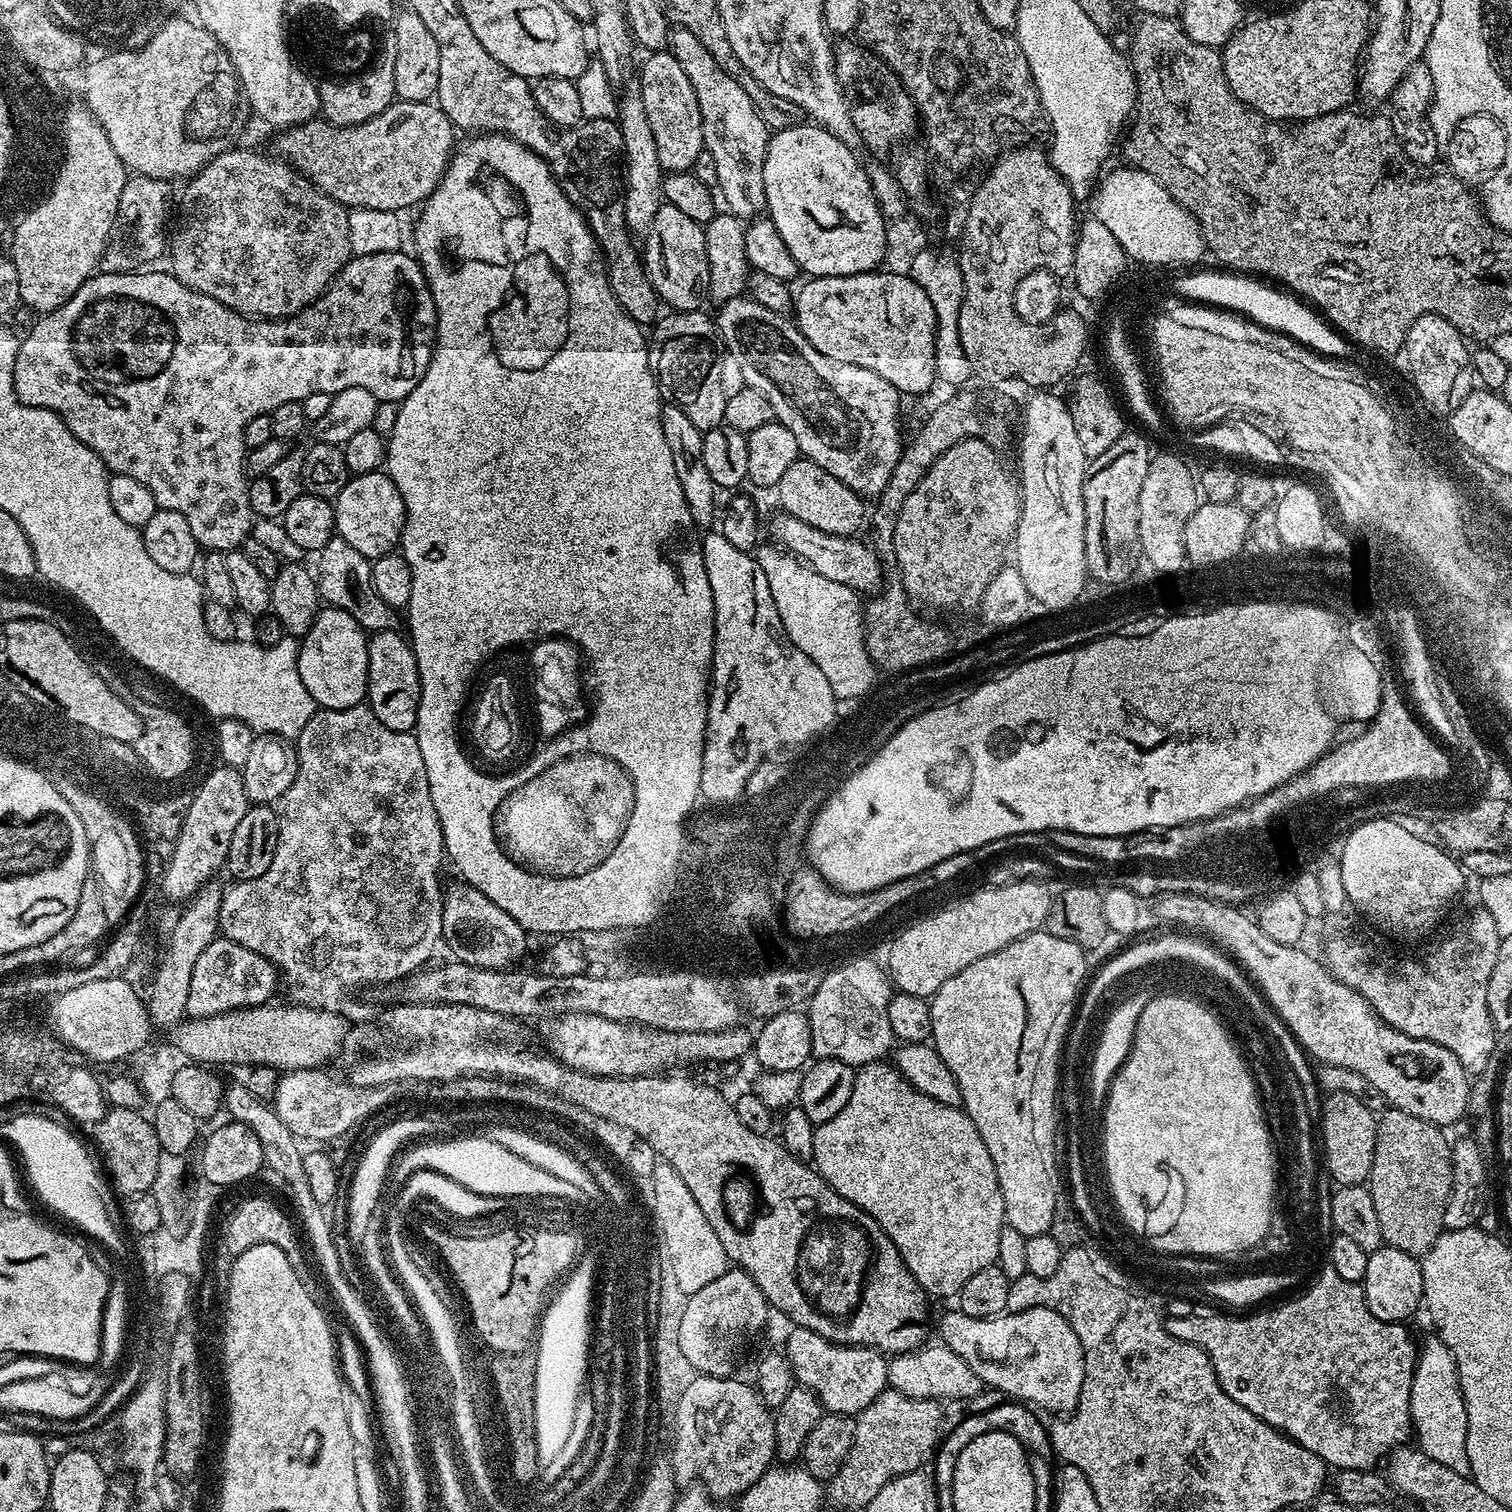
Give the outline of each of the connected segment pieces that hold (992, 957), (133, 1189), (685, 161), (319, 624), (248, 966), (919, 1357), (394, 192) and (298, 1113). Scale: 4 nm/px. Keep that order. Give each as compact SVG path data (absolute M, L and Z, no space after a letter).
M1043 930L1031 932L1028 936L1023 936L1020 940L1015 940L1010 946L990 954L986 958L978 958L978 962L970 962L966 970L958 970L950 982L942 982L942 986L936 991L935 996L931 997L932 1005L932 1038L931 1045L950 1066L950 1074L958 1082L960 1091L960 1102L972 1121L974 1126L978 1126L978 1134L982 1134L982 1142L986 1142L986 1150L990 1150L990 1158L994 1162L994 1170L998 1174L998 1186L1002 1190L1004 1199L1004 1219L1007 1224L1014 1226L1018 1234L1023 1236L1033 1236L1042 1234L1050 1230L1050 1222L1054 1222L1054 1210L1052 1196L1062 1196L1062 1180L1052 1180L1052 1172L1044 1168L1044 1160L1040 1160L1040 1152L1036 1152L1036 1140L1032 1140L1032 1124L1028 1124L1028 1084L1032 1084L1032 1068L1036 1068L1036 1052L1040 1052L1040 1044L1044 1044L1044 1032L1048 1032L1048 1024L1052 1024L1052 1016L1060 1012L1060 1004L1064 1000L1072 1000L1072 992L1077 992L1085 987L1084 979L1089 979L1088 960L1085 949L1078 947L1074 942L1066 942L1066 938L1054 938L1054 934Z
M109 1107L105 1111L102 1122L94 1126L94 1132L96 1132L97 1148L95 1151L98 1156L100 1151L99 1159L102 1161L103 1171L111 1187L117 1188L122 1194L121 1197L124 1198L151 1192L154 1178L157 1177L158 1160L161 1154L158 1134L154 1134L151 1119L143 1111L135 1112Z
M653 51L648 56L644 69L638 72L642 102L646 102L646 118L650 118L650 130L654 130L654 146L658 146L658 162L665 173L692 170L701 153L705 151L702 134L702 114L698 110L698 98L694 98L694 86L686 78L682 66L672 56L671 51Z
M325 607L316 615L310 631L298 644L298 674L302 674L302 686L312 696L312 700L321 709L352 708L364 704L368 694L368 638L369 633L346 610Z
M217 938L202 950L198 962L194 962L194 974L190 974L190 994L186 998L186 1010L193 1020L221 1016L227 1012L233 1012L239 1008L257 1008L260 1004L269 1003L276 992L276 987L281 987L282 977L275 966L262 954L254 954L254 950L246 950L233 940Z
M928 1342L912 1352L900 1352L888 1360L888 1387L919 1400L968 1400L982 1391L978 1374L944 1344Z
M397 99L390 106L386 106L386 110L382 110L382 114L374 114L374 118L370 118L370 122L362 122L358 126L342 126L331 124L329 120L323 118L313 118L305 122L305 124L295 124L293 128L283 129L279 133L280 136L276 140L276 148L279 159L289 163L297 172L308 177L317 188L322 189L330 198L334 198L338 203L343 204L345 208L351 210L355 208L365 208L366 210L384 210L392 211L397 214L403 213L403 208L415 209L417 206L423 205L429 194L440 185L440 179L444 176L444 171L452 158L454 151L454 143L452 144L452 132L454 133L454 125L448 120L448 116L435 103L426 100L401 100Z
M307 1068L283 1073L277 1082L274 1107L282 1120L301 1141L336 1142L347 1137L351 1128L359 1129L380 1108L395 1098L395 1090L384 1084L378 1088L362 1088L347 1079L339 1080L324 1068Z

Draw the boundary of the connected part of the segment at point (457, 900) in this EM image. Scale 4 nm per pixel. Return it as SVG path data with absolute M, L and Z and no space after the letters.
M449 883L443 891L442 938L447 951L458 952L464 960L482 969L513 967L526 950L528 933L510 914L494 904L479 890L468 892L464 886Z

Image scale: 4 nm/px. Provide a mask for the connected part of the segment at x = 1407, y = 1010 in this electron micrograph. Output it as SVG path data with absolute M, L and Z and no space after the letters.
M1476 910L1465 922L1461 932L1456 932L1449 940L1442 941L1433 952L1420 957L1404 954L1400 960L1384 965L1360 962L1355 966L1345 967L1342 979L1394 1030L1401 1031L1410 1038L1424 1039L1426 1042L1444 1046L1458 1058L1469 1077L1473 1078L1485 1069L1494 1052L1498 1035L1490 1018L1490 1006L1486 1006L1486 986L1490 986L1490 974L1494 970L1494 962L1498 959L1500 938L1494 926L1494 918L1490 918L1486 911Z

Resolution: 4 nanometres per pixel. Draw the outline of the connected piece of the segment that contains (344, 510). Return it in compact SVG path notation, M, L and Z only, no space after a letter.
M383 471L352 476L342 486L342 490L337 494L334 507L336 509L336 530L335 535L342 537L358 554L362 554L368 560L374 561L388 552L397 551L400 543L400 535L404 532L404 503L402 494L398 494L398 486Z

